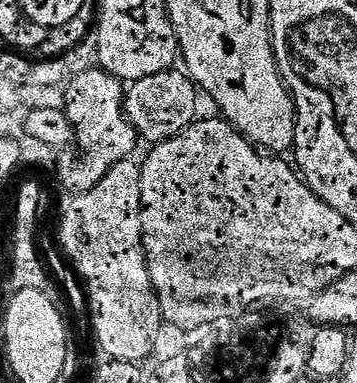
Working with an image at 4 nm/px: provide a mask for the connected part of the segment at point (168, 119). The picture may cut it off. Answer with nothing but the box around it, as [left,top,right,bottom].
[126,68,198,144]

